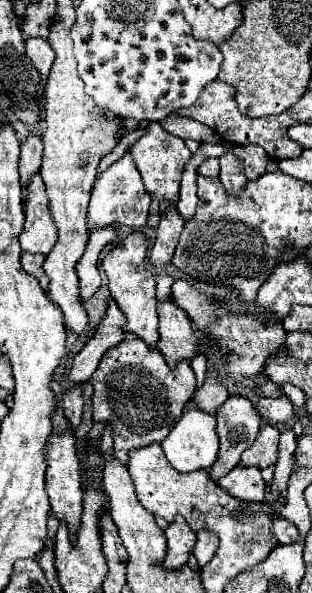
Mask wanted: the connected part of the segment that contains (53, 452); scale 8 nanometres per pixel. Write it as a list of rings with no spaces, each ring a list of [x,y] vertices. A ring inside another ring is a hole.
[[[68,426],[64,432],[52,432],[46,448],[48,456],[48,468],[46,468],[46,492],[50,496],[50,506],[52,514],[58,520],[68,522],[68,532],[74,538],[80,526],[80,516],[82,516],[82,480],[80,480],[80,460],[76,454],[76,436],[74,430]]]

